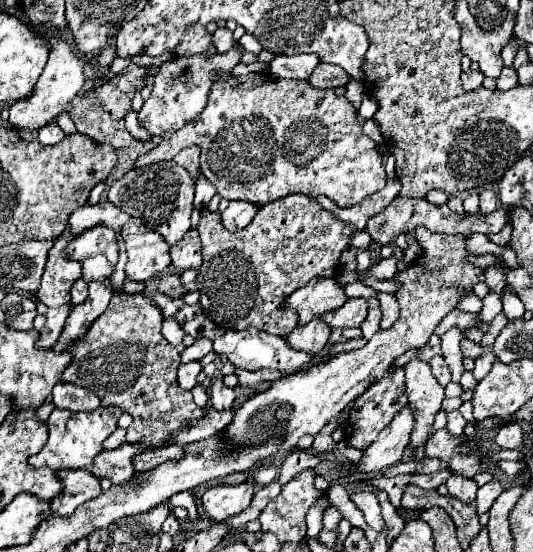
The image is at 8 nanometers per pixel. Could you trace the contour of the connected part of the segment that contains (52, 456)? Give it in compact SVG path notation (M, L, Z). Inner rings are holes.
M99 407L89 413L75 413L67 409L53 409L49 415L49 439L47 445L29 459L33 467L49 467L53 471L61 469L83 469L91 473L93 459L103 451L103 441L117 429L117 419L123 411L117 407Z

